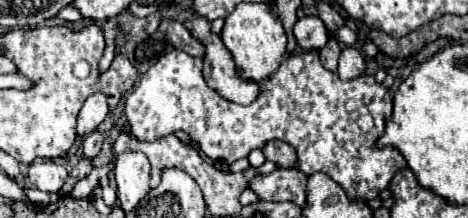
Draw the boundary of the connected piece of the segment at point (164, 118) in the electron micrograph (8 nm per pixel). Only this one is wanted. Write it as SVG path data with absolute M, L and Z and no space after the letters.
M172 50L164 54L148 72L138 80L134 90L126 96L124 114L132 128L132 136L146 142L156 142L162 136L174 134L178 130L186 132L190 142L194 142L208 158L232 164L240 158L246 158L252 150L262 150L270 140L282 140L294 146L298 152L300 170L306 176L316 172L328 174L334 182L338 182L350 200L374 200L382 190L388 188L396 170L404 168L404 158L398 160L398 152L390 148L376 148L374 140L384 132L384 120L392 112L392 96L388 88L376 82L374 76L358 76L350 82L338 78L338 74L326 70L320 64L318 52L308 50L298 56L290 56L284 60L280 70L262 82L262 90L258 98L250 106L240 106L224 100L212 90L202 78L202 58L194 58L184 50Z

